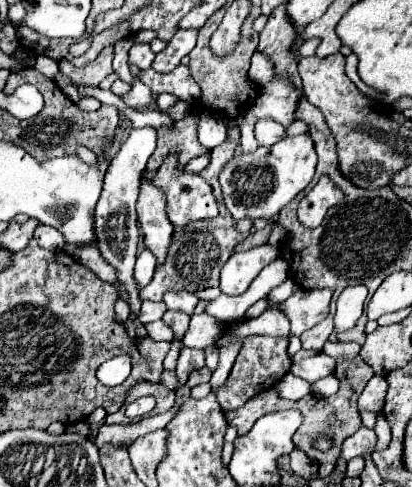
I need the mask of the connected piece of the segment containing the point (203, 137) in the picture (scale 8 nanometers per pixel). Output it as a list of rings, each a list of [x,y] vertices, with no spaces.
[[[203,114],[199,122],[199,142],[207,148],[215,148],[223,142],[225,136],[225,118],[221,114]]]

